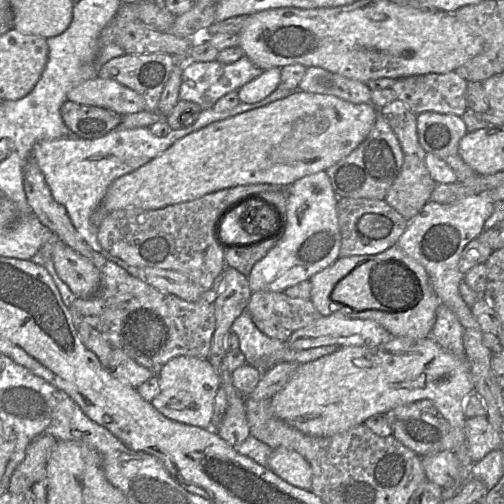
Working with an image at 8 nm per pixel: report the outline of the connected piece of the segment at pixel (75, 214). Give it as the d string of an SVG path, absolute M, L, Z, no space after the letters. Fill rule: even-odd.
M276 88L269 96L255 103L240 102L236 107L226 111L215 111L213 108L202 110L197 120L189 127L171 129L164 137L153 135L149 128L113 129L108 134L96 139L55 139L42 140L34 145L32 157L35 158L52 197L63 205L71 223L82 239L97 253L105 251L98 239L98 228L92 223L92 214L102 206L103 197L109 186L119 177L130 173L166 151L180 138L207 125L233 117L237 114L260 108L269 103L283 99L296 90Z

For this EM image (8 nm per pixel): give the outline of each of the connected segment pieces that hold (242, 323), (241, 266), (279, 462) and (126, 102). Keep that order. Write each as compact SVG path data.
M244 310L231 326L240 342L246 363L257 368L261 373L283 362L308 363L334 353L340 346L327 345L306 350L293 350L287 341L280 341L262 333L255 325L248 310Z
M284 229L278 237L254 247L226 247L224 250L225 266L233 267L248 277L253 266L279 243L283 232Z
M286 448L273 450L268 460L268 468L296 487L306 490L311 488L311 467L298 452Z
M98 76L75 86L67 99L83 105L105 107L122 116L146 109L146 101L140 94L114 80Z

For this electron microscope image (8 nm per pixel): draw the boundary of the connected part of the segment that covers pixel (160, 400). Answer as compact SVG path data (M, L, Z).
M178 356L168 361L157 374L159 394L150 402L163 416L182 424L208 429L214 414L214 399L219 386L208 359Z

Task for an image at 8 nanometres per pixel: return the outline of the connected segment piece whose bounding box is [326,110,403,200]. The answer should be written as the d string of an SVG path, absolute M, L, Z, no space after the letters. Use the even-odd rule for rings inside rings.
M378 110L375 125L367 138L326 172L338 198L384 200L402 165L403 151L399 140Z

